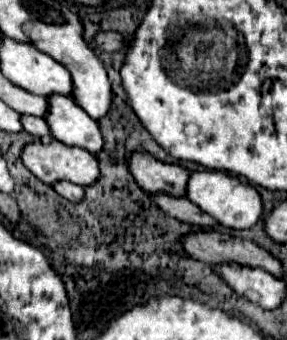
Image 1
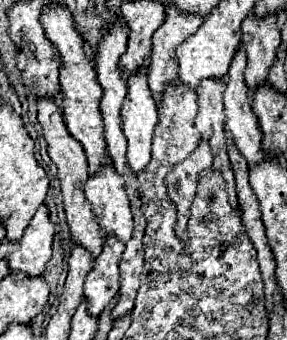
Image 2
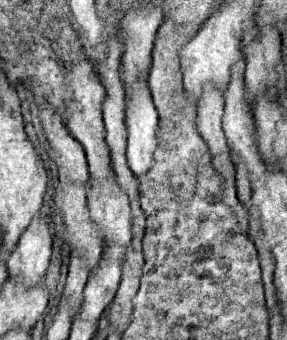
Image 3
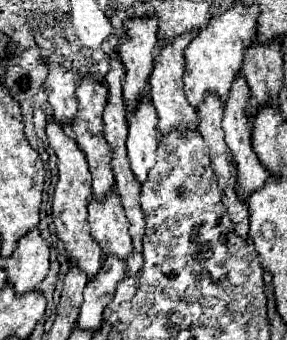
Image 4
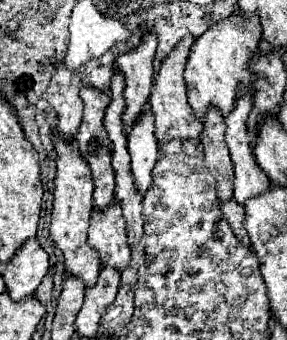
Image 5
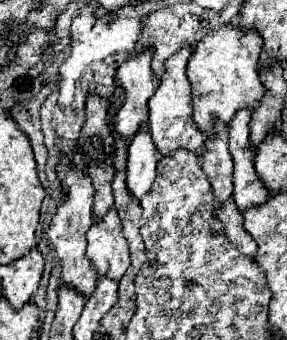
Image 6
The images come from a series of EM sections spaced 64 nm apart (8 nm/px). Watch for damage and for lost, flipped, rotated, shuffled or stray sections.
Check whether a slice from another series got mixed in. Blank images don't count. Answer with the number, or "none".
1

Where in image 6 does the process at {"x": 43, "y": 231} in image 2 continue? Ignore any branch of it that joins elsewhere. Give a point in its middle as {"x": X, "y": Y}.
{"x": 20, "y": 280}

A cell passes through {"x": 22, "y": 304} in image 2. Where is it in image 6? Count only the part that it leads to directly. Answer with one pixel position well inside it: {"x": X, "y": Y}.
{"x": 8, "y": 335}

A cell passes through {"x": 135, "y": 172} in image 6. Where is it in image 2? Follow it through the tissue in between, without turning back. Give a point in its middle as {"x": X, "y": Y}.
{"x": 139, "y": 111}

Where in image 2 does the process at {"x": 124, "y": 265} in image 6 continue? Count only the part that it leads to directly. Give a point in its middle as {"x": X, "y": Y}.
{"x": 105, "y": 193}

